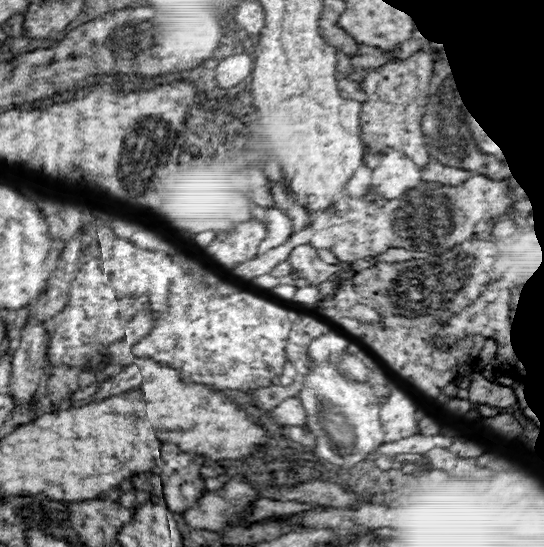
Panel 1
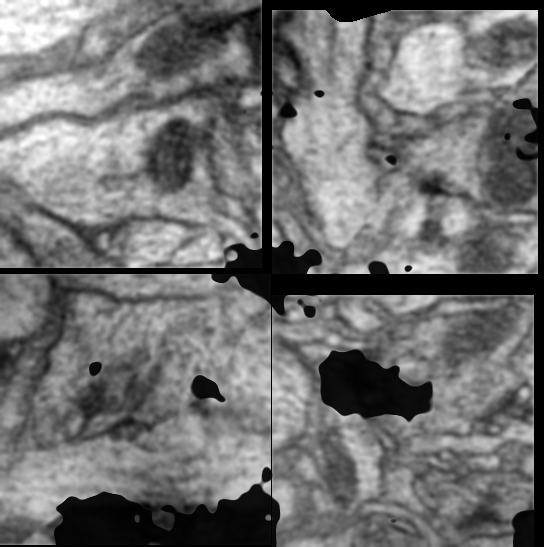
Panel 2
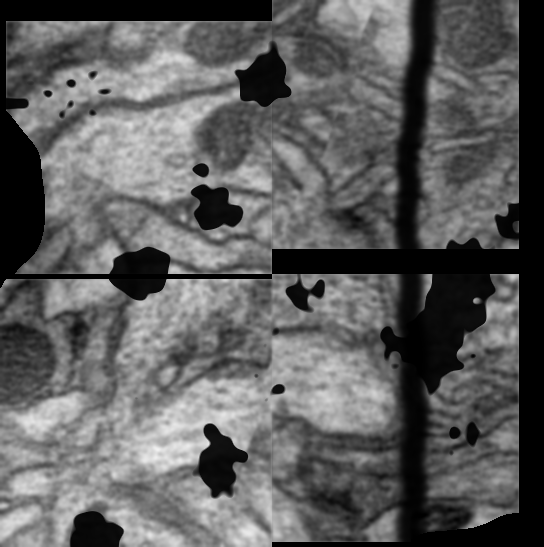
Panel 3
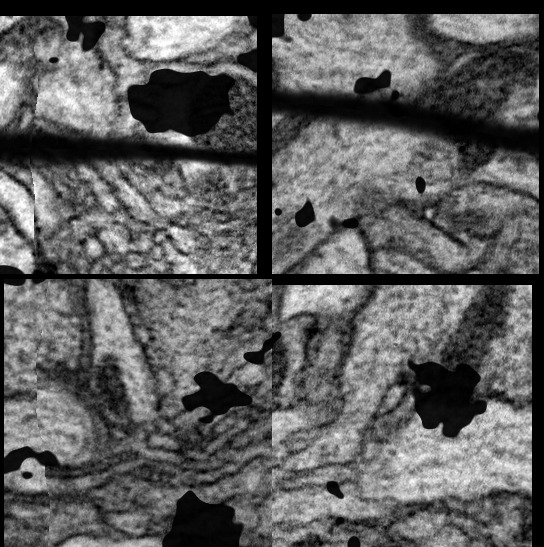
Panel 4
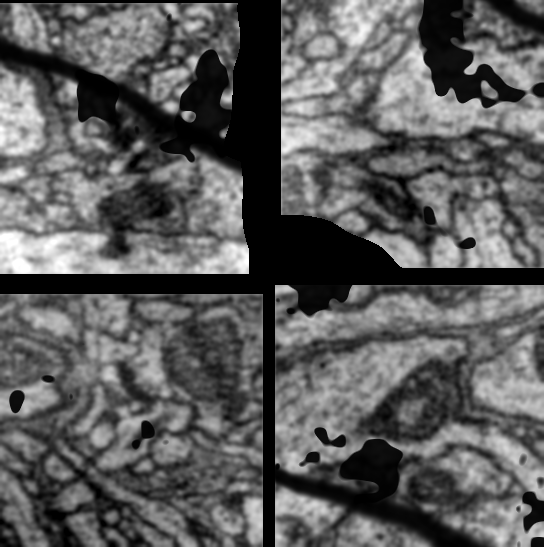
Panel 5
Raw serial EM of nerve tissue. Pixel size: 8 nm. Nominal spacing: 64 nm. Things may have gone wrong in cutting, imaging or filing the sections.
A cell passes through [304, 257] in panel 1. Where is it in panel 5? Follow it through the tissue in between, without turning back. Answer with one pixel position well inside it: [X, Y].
[86, 526]

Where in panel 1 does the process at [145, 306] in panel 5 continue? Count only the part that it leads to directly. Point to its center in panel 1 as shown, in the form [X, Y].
[366, 58]

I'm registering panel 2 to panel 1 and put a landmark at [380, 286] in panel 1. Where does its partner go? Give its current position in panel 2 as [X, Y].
[428, 338]

